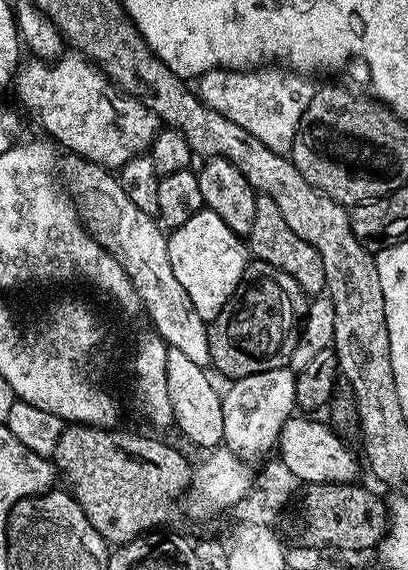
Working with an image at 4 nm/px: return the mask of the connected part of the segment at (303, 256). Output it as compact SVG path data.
M258 194L256 200L256 220L252 222L252 232L248 236L248 250L259 262L267 262L271 271L279 275L287 274L306 296L318 296L326 289L326 277L324 276L324 260L320 260L320 252L312 248L292 228L288 228L288 220L284 220L276 200L267 194Z

